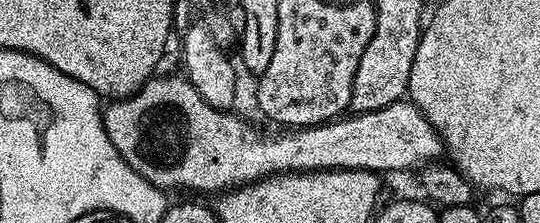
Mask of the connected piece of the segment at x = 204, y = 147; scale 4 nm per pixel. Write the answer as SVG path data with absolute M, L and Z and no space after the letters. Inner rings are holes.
M149 77L137 93L121 97L103 106L104 130L110 135L110 143L152 185L159 189L193 189L196 193L219 195L233 187L261 181L276 173L313 173L319 169L369 169L383 174L394 168L416 171L435 162L439 153L445 152L444 140L438 131L422 115L411 100L395 101L390 107L378 111L344 115L339 119L325 121L322 125L305 125L295 131L260 134L248 121L235 117L235 112L215 109L194 91L187 77Z

